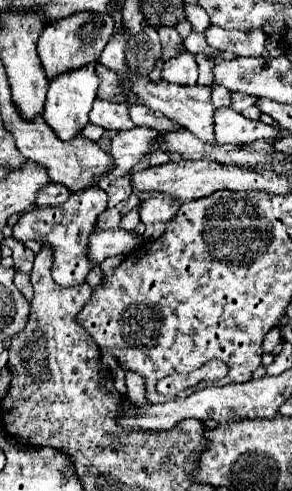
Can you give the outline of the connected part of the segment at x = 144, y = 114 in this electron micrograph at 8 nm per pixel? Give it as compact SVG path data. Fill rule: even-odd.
M141 104L141 106L133 106L133 110L129 110L129 116L131 116L131 120L133 120L135 124L155 128L155 130L159 130L159 132L163 132L163 134L181 128L177 122L169 120L169 118L163 116L161 112L155 112L155 110L151 110L151 108L143 106L143 104Z

